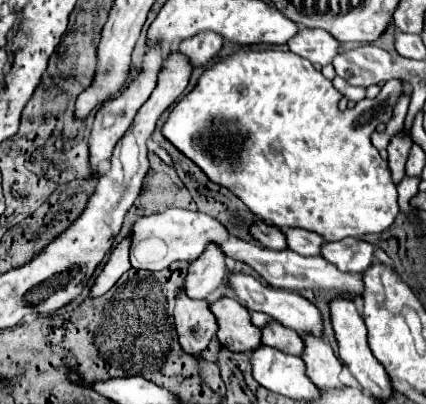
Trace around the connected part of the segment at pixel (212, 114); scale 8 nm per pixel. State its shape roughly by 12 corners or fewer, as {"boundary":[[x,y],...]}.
{"boundary":[[239,50],[163,136],[263,222],[387,230],[371,134],[401,80],[343,94],[297,54]]}

